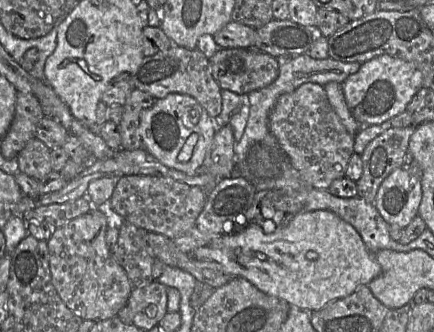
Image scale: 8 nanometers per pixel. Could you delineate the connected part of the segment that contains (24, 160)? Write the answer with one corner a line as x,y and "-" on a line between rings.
37,138
30,140
17,156
19,171
41,180
52,171
51,149

